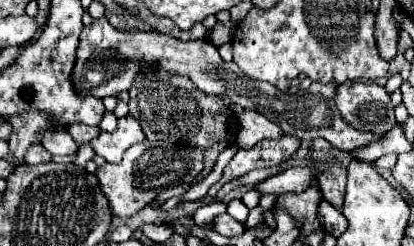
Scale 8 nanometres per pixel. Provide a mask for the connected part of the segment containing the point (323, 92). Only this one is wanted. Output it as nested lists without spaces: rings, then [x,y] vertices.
[[[106,17],[94,19],[90,25],[82,29],[72,81],[74,81],[74,89],[80,95],[94,95],[94,97],[118,95],[120,91],[128,91],[132,87],[142,67],[158,67],[158,65],[164,71],[192,79],[192,83],[204,93],[226,95],[230,101],[262,113],[264,117],[276,121],[284,133],[296,135],[300,139],[324,137],[340,151],[352,153],[384,137],[384,135],[370,135],[370,133],[358,131],[356,127],[350,127],[350,123],[342,119],[334,103],[334,93],[338,91],[336,83],[312,83],[308,91],[298,89],[294,93],[284,93],[272,87],[270,83],[248,79],[240,71],[240,67],[234,65],[234,61],[230,63],[222,61],[218,49],[206,39],[180,41],[156,31],[120,31],[116,27],[110,27],[110,21]]]

